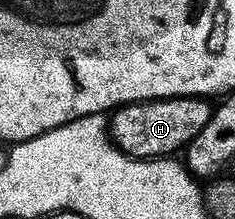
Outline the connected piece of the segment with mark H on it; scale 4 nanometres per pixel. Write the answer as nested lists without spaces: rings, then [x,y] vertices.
[[[197,96],[158,98],[117,106],[109,114],[109,137],[121,152],[131,158],[165,158],[180,153],[209,124],[213,106]]]

